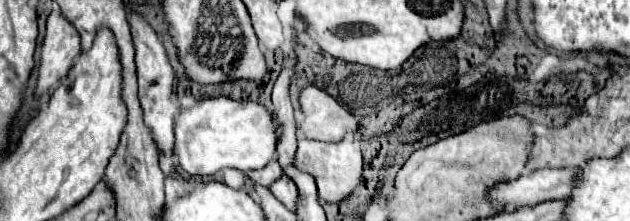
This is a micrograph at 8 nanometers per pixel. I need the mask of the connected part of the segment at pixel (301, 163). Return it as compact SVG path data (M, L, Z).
M348 133L338 143L324 143L324 141L312 141L312 139L300 139L298 151L296 151L296 163L300 169L314 175L318 185L318 197L324 201L342 201L358 183L360 183L360 171L362 171L362 153L360 153L360 141L356 135Z

